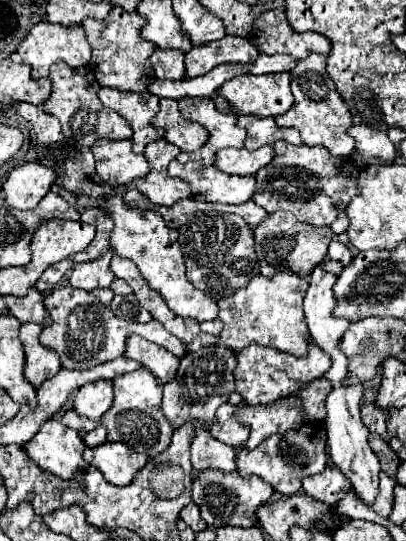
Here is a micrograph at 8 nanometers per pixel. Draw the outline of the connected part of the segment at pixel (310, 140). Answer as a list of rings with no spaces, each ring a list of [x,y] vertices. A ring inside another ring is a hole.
[[[314,53],[306,59],[300,59],[296,67],[290,71],[290,75],[294,105],[290,111],[276,117],[276,125],[298,129],[306,145],[322,145],[330,149],[330,153],[334,153],[336,157],[350,155],[354,149],[354,139],[348,135],[348,129],[352,127],[352,115],[346,109],[342,97],[338,97],[338,91],[334,89],[334,83],[326,73],[326,57]]]

